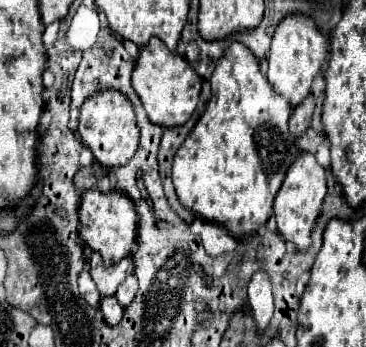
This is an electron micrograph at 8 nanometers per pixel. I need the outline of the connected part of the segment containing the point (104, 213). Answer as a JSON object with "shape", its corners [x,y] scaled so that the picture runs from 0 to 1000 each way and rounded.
{"shape":[[[260,542],[227,553],[216,588],[216,634],[221,634],[221,663],[216,663],[221,686],[232,692],[238,709],[249,709],[281,738],[287,761],[325,755],[358,726],[358,703],[369,697],[374,680],[374,605],[358,571],[347,571],[347,559],[325,548],[276,553]]]}

